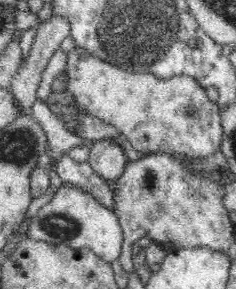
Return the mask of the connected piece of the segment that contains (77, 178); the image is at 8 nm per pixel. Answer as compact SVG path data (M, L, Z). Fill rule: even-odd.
M68 152L55 162L56 174L64 183L74 185L93 197L106 208L114 209L114 193L103 178L93 172L89 162L76 162Z

